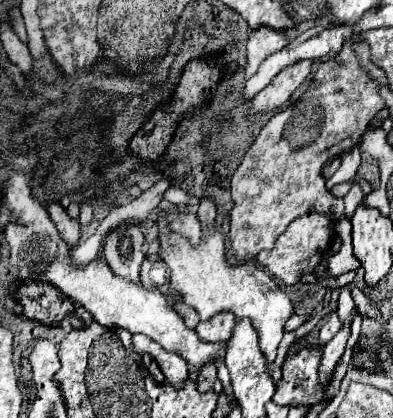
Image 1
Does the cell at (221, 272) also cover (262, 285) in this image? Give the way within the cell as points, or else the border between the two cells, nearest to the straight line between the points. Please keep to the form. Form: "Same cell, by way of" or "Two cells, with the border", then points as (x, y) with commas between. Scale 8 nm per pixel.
Same cell, by way of (254, 292)

